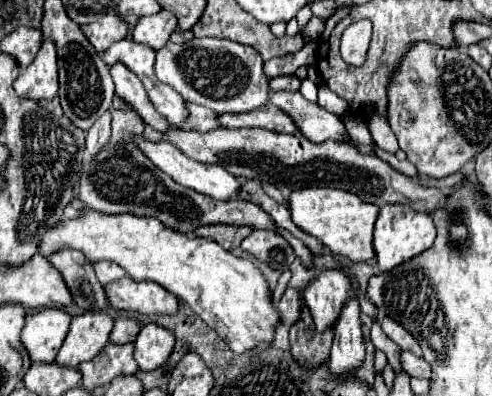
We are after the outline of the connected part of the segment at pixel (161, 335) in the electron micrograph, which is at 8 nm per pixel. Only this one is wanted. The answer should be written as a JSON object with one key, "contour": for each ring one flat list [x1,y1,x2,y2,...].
{"contour":[[147,323,135,339,135,361,141,371,153,371,169,359,173,347,173,331,157,323]]}

